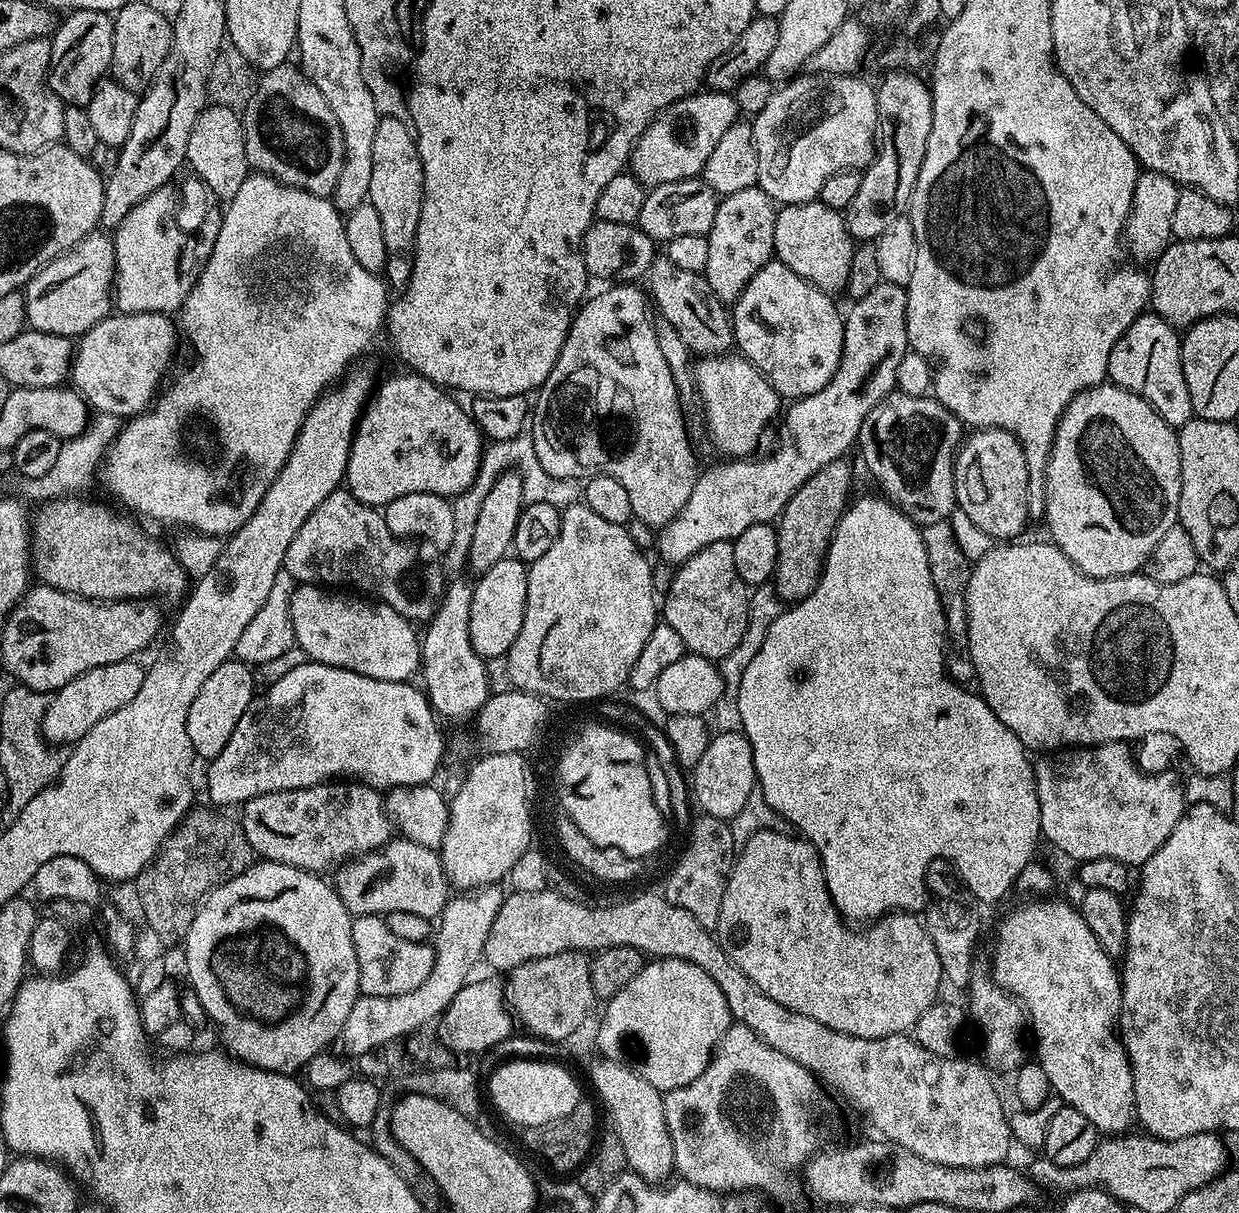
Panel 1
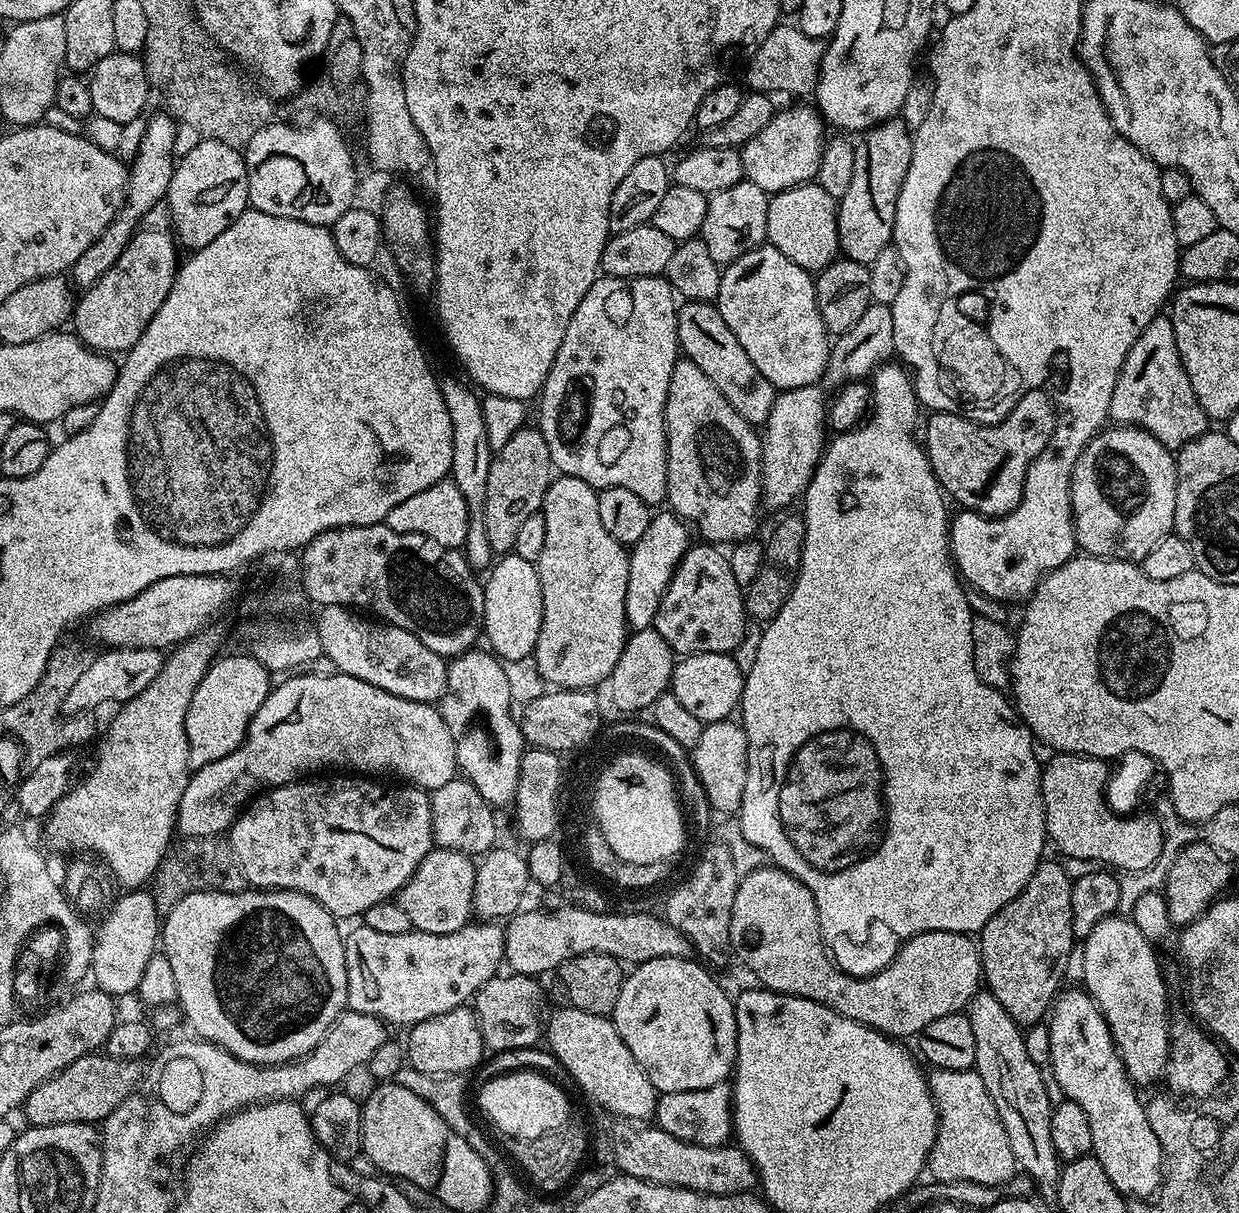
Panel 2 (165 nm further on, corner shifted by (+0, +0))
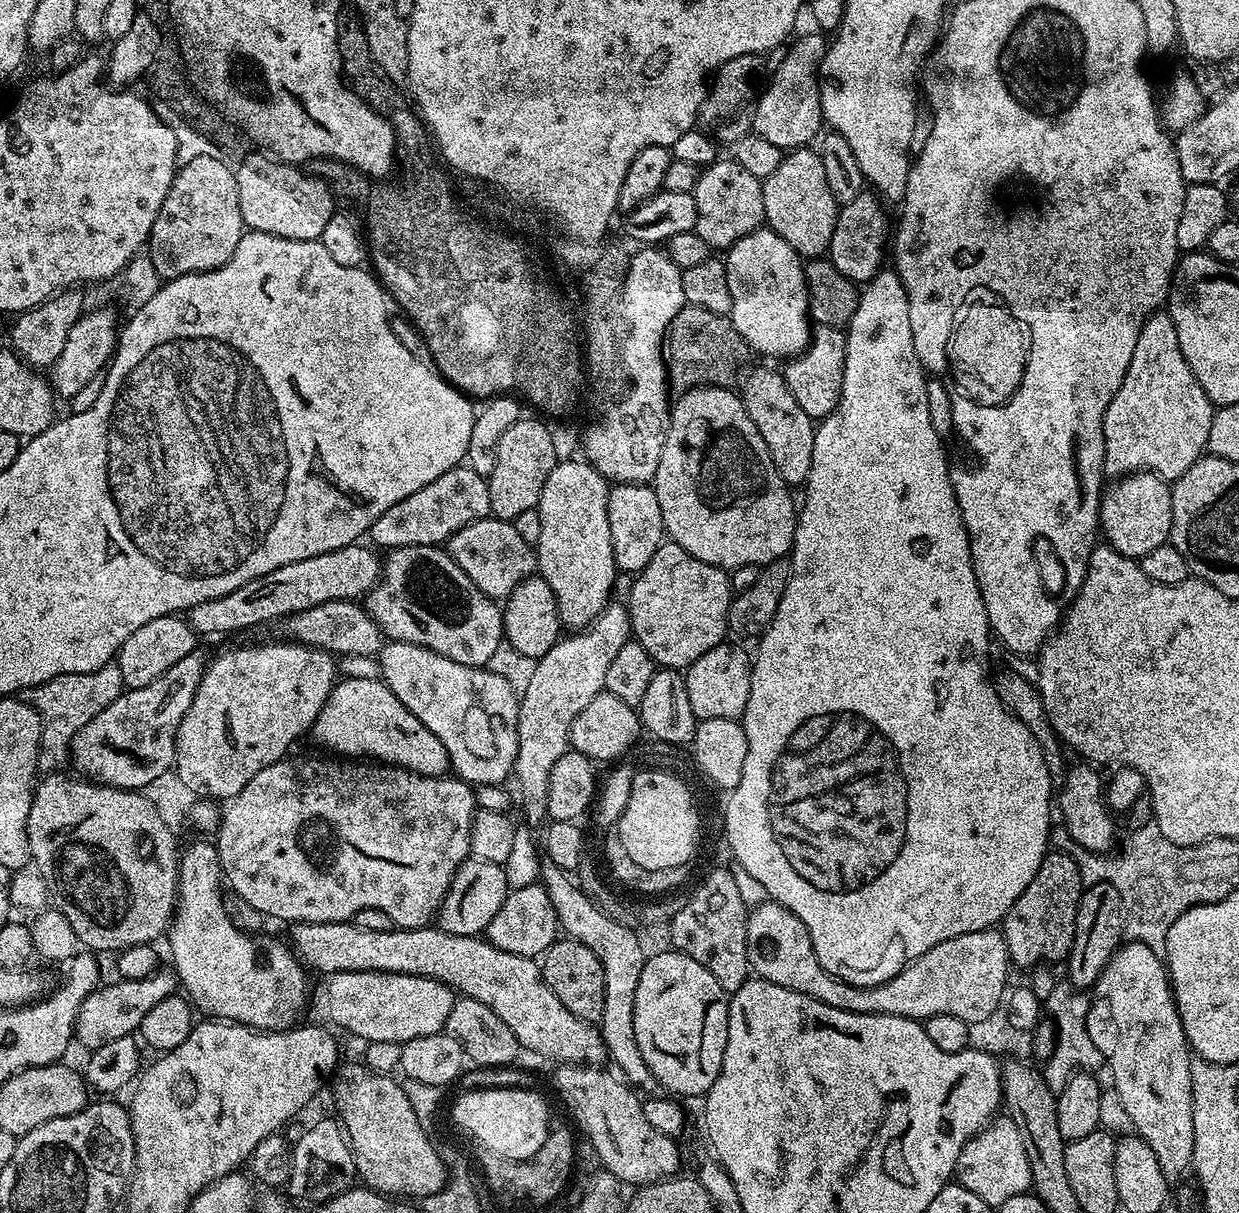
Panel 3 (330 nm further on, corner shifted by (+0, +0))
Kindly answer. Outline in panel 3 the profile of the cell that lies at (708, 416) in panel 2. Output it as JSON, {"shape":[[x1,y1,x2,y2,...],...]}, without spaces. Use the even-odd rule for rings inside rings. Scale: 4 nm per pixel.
{"shape":[[691,388,689,392,681,392,675,397,668,418,668,433,662,446,662,458,658,458,658,470,654,487,658,494,658,506,662,506,662,522,667,539,671,543,682,546,686,554,694,554,702,562,710,562,710,566,718,566,731,570,738,566,754,566,769,564,775,560,785,559,792,551,792,543,796,537,796,522,798,519,797,501,792,501,789,485,774,470,774,458,770,458,770,450,766,450,766,442,762,442,762,434,758,434,758,426,750,422,750,414,746,414,743,400,732,388]]}

